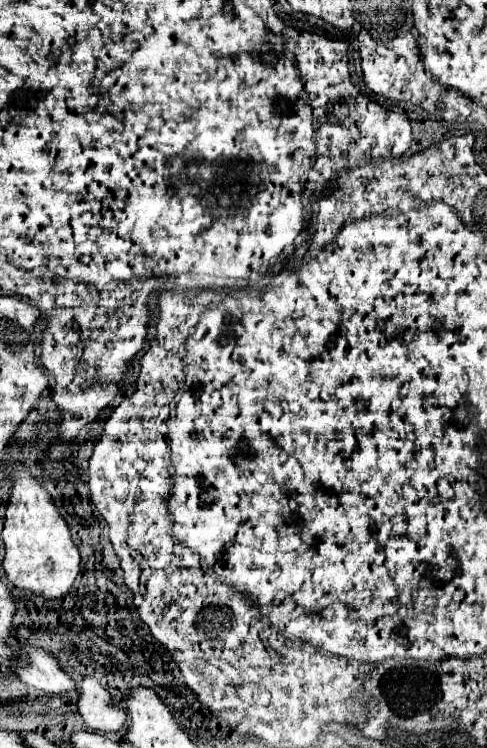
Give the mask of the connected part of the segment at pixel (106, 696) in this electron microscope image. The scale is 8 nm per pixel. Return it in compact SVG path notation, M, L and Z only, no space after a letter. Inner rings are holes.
M82 676L76 706L86 726L92 730L112 732L126 726L124 710L114 706L110 692L92 676Z

